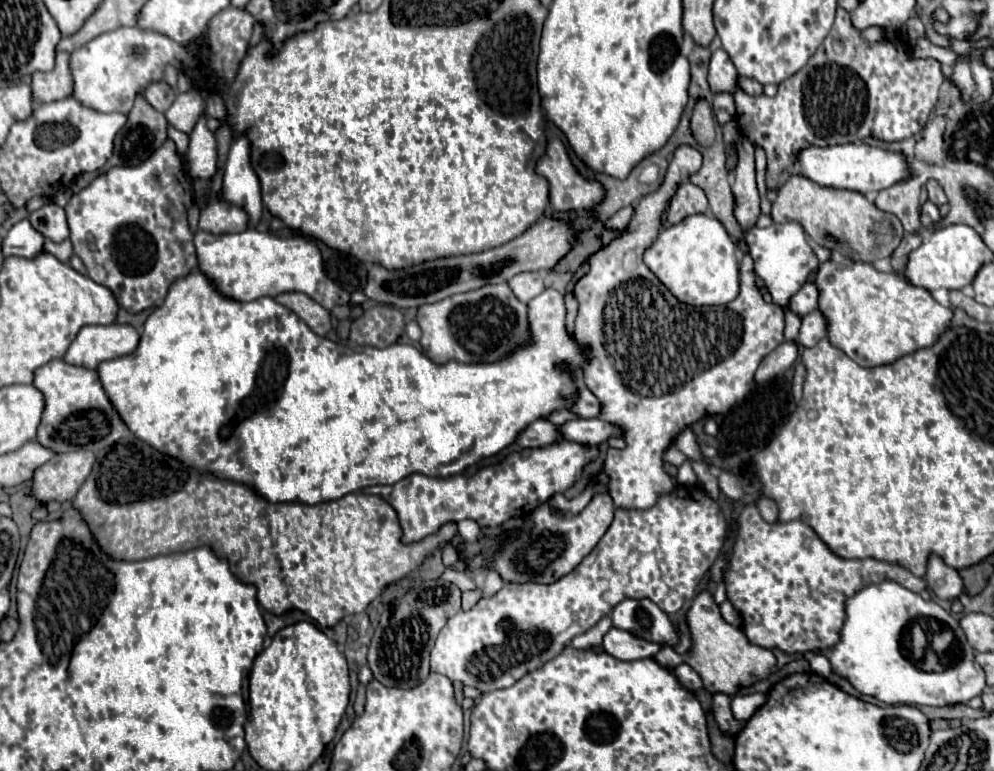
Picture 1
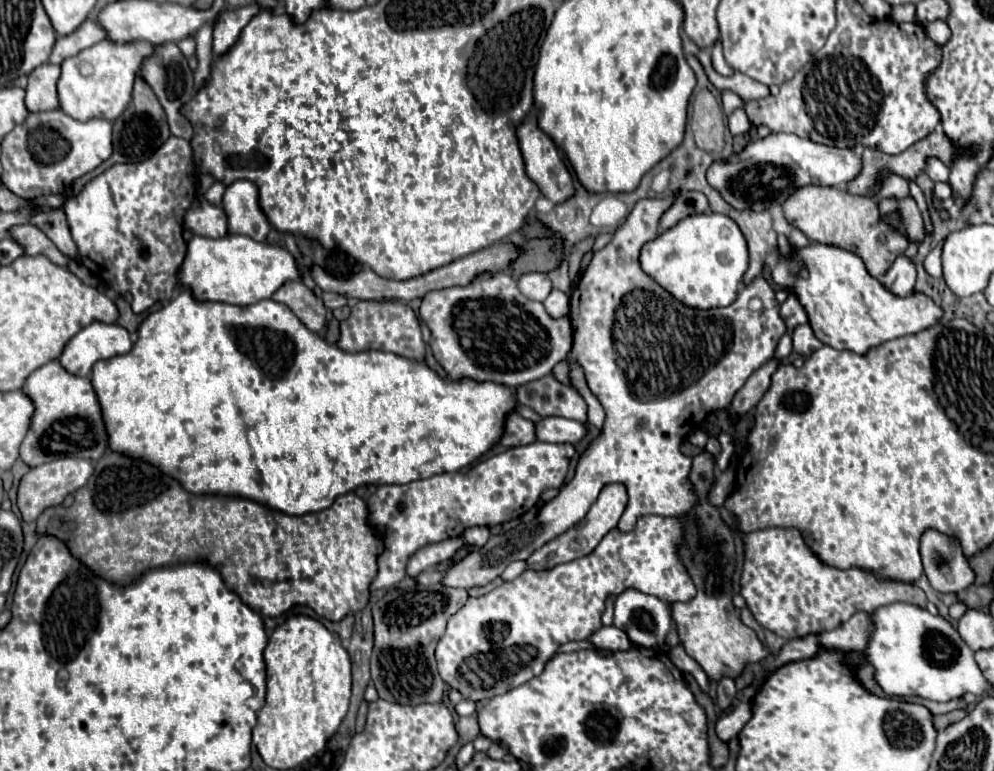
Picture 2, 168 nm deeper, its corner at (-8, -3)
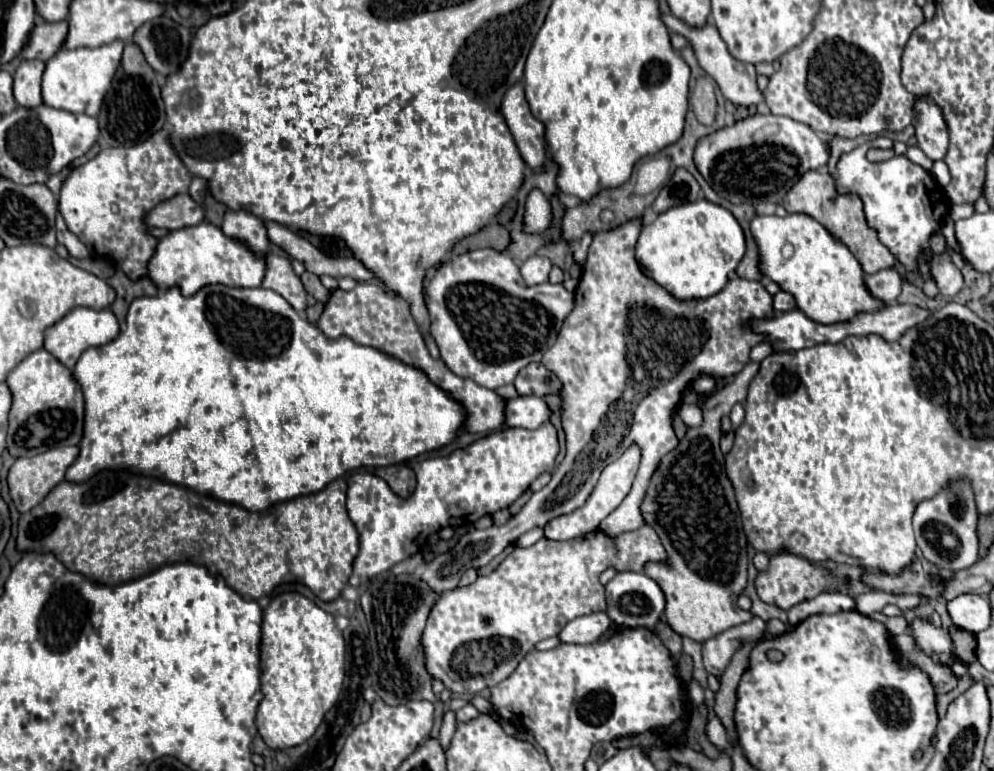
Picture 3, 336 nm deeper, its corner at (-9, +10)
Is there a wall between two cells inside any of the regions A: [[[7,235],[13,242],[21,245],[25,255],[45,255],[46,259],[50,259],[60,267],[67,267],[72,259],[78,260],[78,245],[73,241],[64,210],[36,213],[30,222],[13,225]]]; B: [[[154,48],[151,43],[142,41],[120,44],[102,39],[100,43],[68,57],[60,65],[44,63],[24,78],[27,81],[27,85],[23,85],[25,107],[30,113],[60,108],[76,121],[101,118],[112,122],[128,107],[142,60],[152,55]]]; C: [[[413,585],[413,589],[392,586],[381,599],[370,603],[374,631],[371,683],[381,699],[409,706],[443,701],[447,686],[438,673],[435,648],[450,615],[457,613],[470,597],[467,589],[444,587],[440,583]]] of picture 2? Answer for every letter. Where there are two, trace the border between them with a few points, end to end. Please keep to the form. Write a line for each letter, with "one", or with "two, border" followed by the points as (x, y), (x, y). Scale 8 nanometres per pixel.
A: two, border (30, 222), (35, 224), (56, 248), (71, 260)
B: two, border (60, 65), (60, 73), (55, 83), (58, 107)
C: one

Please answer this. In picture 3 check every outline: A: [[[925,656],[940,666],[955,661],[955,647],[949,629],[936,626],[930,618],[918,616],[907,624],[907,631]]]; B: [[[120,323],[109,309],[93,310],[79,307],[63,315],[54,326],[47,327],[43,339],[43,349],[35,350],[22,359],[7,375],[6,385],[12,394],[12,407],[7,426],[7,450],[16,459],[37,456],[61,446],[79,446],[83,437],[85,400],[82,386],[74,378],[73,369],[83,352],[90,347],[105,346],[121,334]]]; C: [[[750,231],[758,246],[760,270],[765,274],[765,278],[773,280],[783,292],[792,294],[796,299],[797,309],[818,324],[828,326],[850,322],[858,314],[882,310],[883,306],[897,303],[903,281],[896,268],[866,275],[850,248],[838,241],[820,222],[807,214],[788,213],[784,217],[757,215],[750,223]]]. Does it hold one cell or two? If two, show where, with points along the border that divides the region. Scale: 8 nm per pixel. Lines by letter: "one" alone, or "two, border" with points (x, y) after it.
A: one
B: two, border (43, 349), (58, 359), (72, 369)
C: two, border (866, 275), (865, 285), (887, 304)

